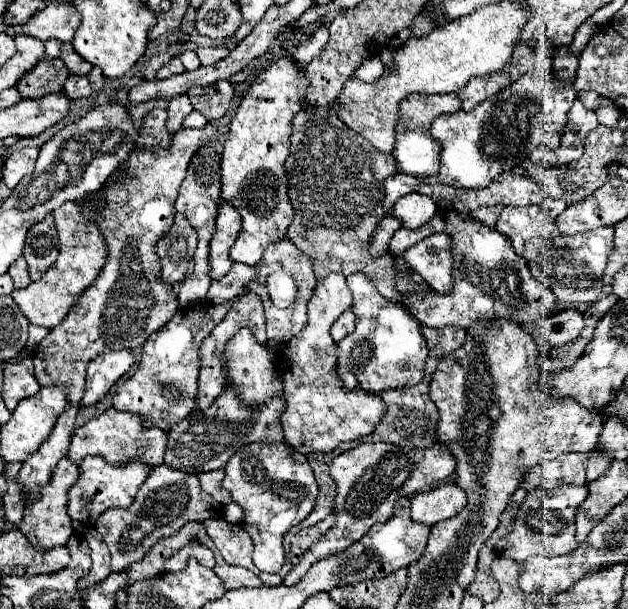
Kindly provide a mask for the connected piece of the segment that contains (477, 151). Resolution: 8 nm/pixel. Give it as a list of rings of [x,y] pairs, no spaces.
[[[569,46],[559,48],[535,48],[535,68],[523,74],[519,80],[507,84],[493,98],[483,100],[471,112],[441,114],[431,124],[431,136],[441,144],[441,168],[435,176],[415,178],[395,174],[385,182],[385,212],[405,194],[415,192],[415,186],[423,182],[451,184],[455,188],[485,188],[497,178],[499,172],[519,166],[531,152],[545,142],[547,124],[553,122],[553,136],[567,124],[567,112],[577,98],[573,80],[579,66],[579,54],[573,54]]]

